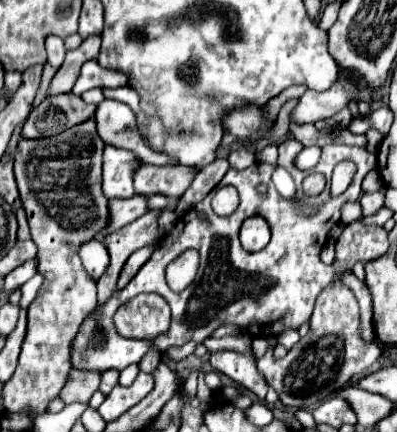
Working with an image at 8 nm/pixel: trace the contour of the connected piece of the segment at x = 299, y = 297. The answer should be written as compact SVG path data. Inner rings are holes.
M295 139L283 141L279 145L277 163L293 175L293 179L297 183L299 201L303 201L305 205L317 207L319 209L317 215L303 217L301 211L293 203L285 201L275 191L275 187L271 183L275 165L253 163L251 167L247 167L243 171L229 169L227 175L221 179L219 187L233 185L239 191L239 197L241 197L239 209L235 213L231 213L229 217L215 215L211 209L211 193L209 193L201 203L197 203L191 211L187 211L185 215L179 217L175 231L161 239L159 247L151 255L151 261L147 261L147 265L143 265L143 269L139 269L139 273L129 281L129 285L125 289L117 291L117 303L125 303L125 301L137 297L139 293L157 293L157 295L165 297L165 301L169 303L169 307L173 311L173 323L167 333L163 333L159 339L155 339L153 345L159 351L167 351L169 347L181 347L187 341L201 343L203 339L211 337L211 333L223 323L233 323L251 335L261 335L263 329L267 329L267 325L271 325L271 321L275 321L275 329L281 329L281 331L285 331L287 327L299 329L305 321L309 321L319 291L323 287L331 285L335 279L343 279L347 285L351 285L353 293L357 295L357 301L361 307L363 337L367 337L371 341L371 337L375 333L373 333L373 321L371 321L371 317L373 317L371 295L369 295L367 285L361 283L353 273L337 275L331 265L323 265L319 261L319 253L327 241L327 231L335 223L339 223L341 205L361 197L361 181L375 167L377 157L367 153L363 147L349 147L349 145L323 147L321 159L313 171L319 171L327 179L331 179L335 163L351 161L351 163L355 163L353 181L341 197L331 199L329 187L323 193L319 193L317 197L305 197L305 193L301 191L301 181L305 179L305 171L299 171L293 165L293 159L301 149L303 149L303 145L299 145L299 141L295 141ZM259 183L267 185L267 193L261 195L257 191ZM201 213L205 215L205 219L199 219ZM251 215L265 217L265 221L271 227L269 245L257 253L245 251L239 243L239 221L243 221ZM187 249L197 249L201 255L199 275L183 293L175 293L169 289L169 285L165 281L165 267L171 261L175 261L181 255L181 251L187 251Z

